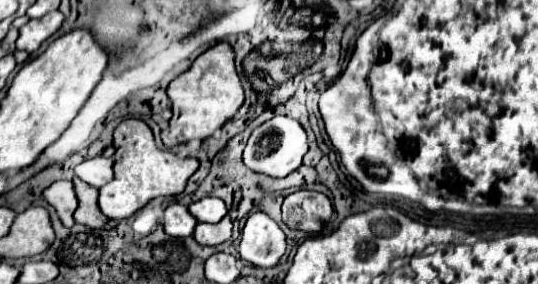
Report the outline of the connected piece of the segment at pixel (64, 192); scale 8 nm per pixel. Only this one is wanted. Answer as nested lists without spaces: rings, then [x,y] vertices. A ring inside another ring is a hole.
[[[60,180],[60,182],[54,182],[50,188],[44,190],[44,198],[50,206],[56,208],[62,224],[66,228],[72,228],[74,226],[74,210],[78,206],[78,200],[76,200],[76,194],[74,194],[74,184],[70,180]]]

